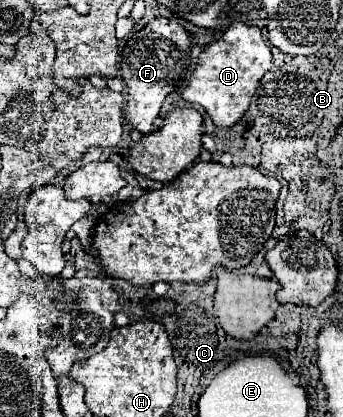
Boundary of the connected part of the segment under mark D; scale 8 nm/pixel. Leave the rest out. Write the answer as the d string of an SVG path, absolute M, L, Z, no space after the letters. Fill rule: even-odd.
M233 22L223 38L203 48L197 58L197 66L191 74L189 84L183 88L183 100L191 104L199 104L213 120L215 126L233 126L247 112L251 98L257 90L259 80L265 72L271 70L271 50L263 40L261 30L257 26L247 26L243 22Z

